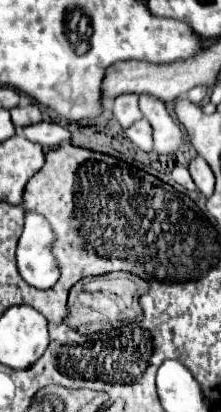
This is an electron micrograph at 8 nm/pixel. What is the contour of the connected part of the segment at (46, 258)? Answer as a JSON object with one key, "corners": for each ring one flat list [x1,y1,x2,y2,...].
{"corners":[[27,213,16,249,16,260,21,277,37,289,47,289,59,279,57,261,49,249,51,241,53,231,45,217]]}

